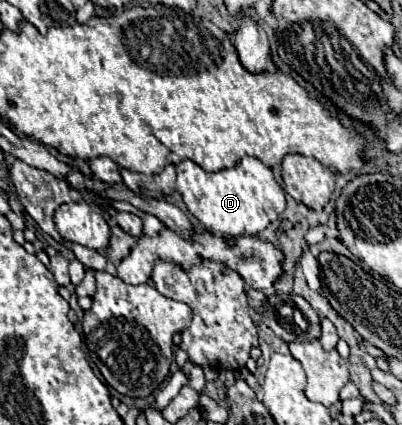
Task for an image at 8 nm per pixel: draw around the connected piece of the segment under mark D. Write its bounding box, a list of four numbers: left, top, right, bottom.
[177,157,285,237]

